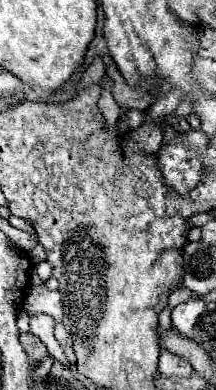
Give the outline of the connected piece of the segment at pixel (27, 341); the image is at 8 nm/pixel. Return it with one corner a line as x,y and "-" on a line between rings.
30,333
20,335
20,343
22,343
22,347
26,349
26,353
28,353
32,365
38,363
44,355
48,355
48,353
46,353
46,347
40,343
40,339
34,337
34,335
30,335

